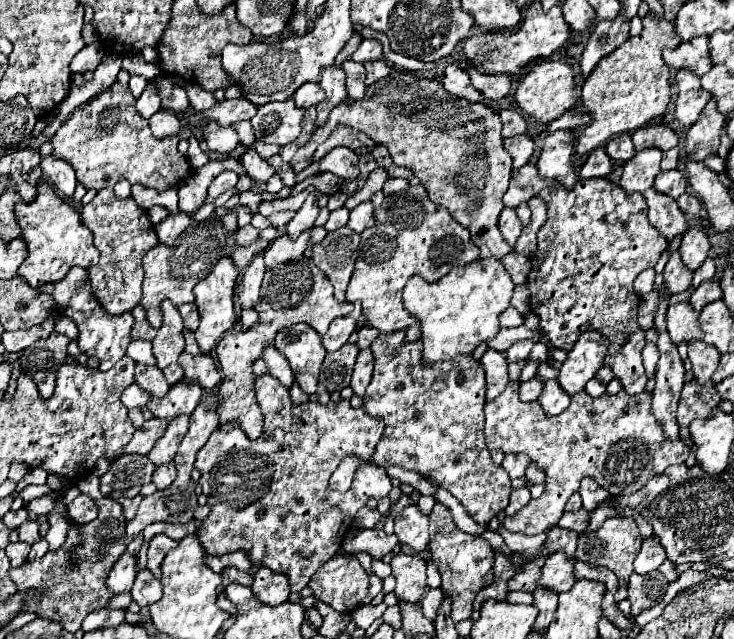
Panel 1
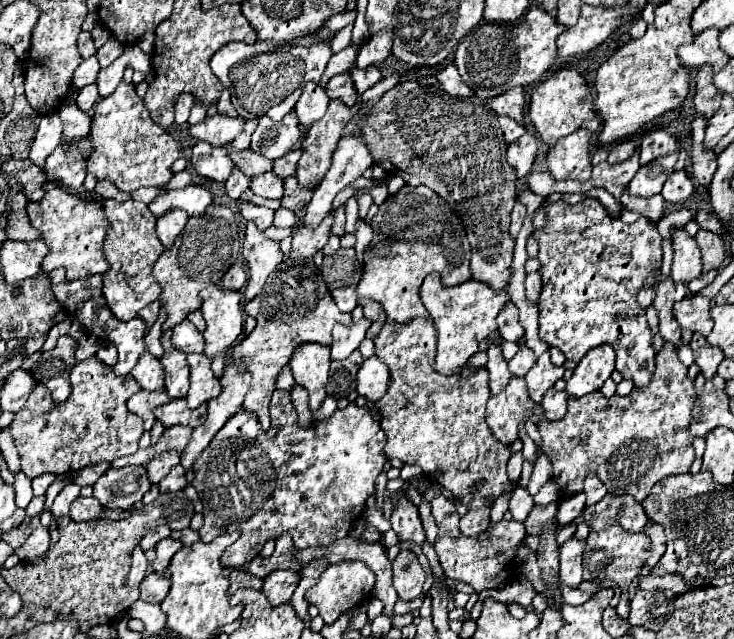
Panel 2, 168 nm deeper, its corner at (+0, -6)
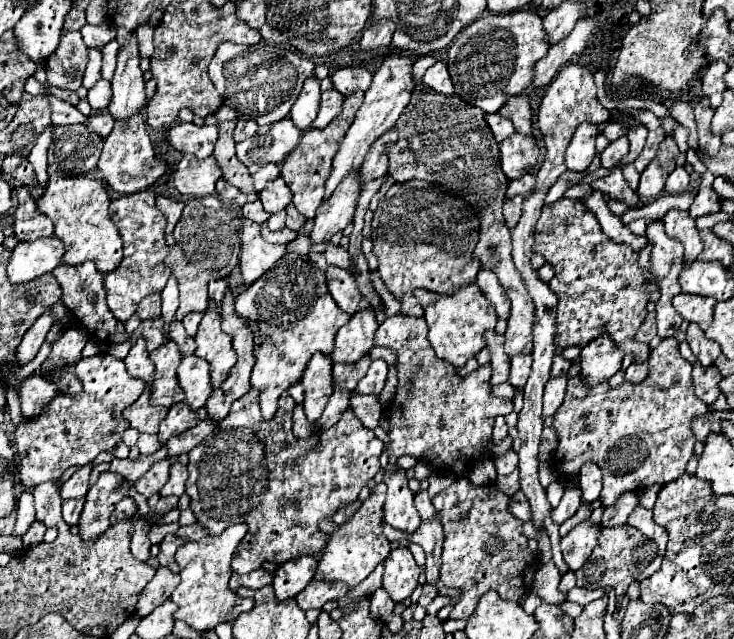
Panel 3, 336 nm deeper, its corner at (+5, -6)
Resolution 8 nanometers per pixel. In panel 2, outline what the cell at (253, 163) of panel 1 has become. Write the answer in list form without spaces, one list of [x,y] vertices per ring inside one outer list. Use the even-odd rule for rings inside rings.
[[[271,171],[267,175],[259,175],[259,179],[251,181],[251,189],[255,195],[261,195],[265,199],[281,199],[283,197],[283,179],[273,175]]]

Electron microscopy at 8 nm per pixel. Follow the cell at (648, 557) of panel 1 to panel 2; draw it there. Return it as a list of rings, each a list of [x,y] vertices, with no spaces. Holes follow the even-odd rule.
[[[653,521],[647,523],[645,535],[651,537],[651,543],[653,543],[653,555],[647,559],[647,565],[649,565],[649,567],[655,567],[655,565],[659,563],[659,559],[663,557],[663,553],[665,553],[665,543],[667,543],[667,539],[665,539],[663,527],[659,527],[659,525],[653,523]]]

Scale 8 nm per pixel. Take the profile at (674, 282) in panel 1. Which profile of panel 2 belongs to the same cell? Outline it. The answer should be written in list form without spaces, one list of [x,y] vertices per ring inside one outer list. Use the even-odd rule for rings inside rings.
[[[673,227],[673,265],[671,265],[671,277],[681,283],[689,283],[691,279],[701,275],[701,251],[695,241],[685,229]]]

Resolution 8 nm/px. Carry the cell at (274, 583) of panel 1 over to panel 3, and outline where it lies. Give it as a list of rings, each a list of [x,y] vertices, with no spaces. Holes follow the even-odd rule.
[[[302,555],[298,559],[282,563],[276,569],[274,581],[272,581],[276,599],[284,601],[284,599],[296,597],[312,581],[316,565],[318,565],[318,561],[312,559],[310,555]]]

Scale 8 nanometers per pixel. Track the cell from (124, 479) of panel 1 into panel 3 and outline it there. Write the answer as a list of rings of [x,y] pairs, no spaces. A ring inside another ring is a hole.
[[[104,471],[100,473],[96,485],[88,491],[84,511],[80,517],[80,537],[96,539],[110,527],[110,515],[120,499],[128,495],[132,481],[124,479],[118,473]]]

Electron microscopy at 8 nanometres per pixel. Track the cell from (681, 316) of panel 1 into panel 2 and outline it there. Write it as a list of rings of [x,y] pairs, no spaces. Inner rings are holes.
[[[687,293],[685,299],[681,299],[673,305],[675,319],[679,321],[679,325],[683,329],[691,329],[693,333],[701,333],[707,337],[713,329],[713,321],[709,315],[709,309],[711,309],[709,303],[711,301],[703,295]]]

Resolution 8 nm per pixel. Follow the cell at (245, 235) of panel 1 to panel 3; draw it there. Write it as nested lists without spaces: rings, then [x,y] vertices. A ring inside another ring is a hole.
[[[246,219],[242,225],[242,253],[240,253],[240,273],[244,285],[260,279],[282,255],[286,253],[284,245],[266,243],[260,235],[260,225]]]

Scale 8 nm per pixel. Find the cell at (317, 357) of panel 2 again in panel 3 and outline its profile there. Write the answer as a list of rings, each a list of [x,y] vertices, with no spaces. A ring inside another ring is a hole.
[[[312,355],[310,365],[306,367],[300,383],[304,387],[304,413],[310,423],[314,423],[332,395],[332,361],[328,355]]]

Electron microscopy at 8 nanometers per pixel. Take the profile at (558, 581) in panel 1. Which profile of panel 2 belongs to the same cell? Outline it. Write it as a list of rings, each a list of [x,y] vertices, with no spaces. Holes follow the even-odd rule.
[[[571,537],[569,541],[565,541],[561,545],[561,569],[559,569],[559,575],[561,575],[561,581],[571,585],[571,587],[579,587],[579,583],[583,581],[581,573],[583,573],[583,551],[585,551],[585,545],[587,541],[585,539],[575,539]]]

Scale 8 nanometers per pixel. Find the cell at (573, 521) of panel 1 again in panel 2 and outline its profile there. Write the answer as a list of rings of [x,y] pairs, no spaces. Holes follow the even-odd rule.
[[[607,493],[599,503],[585,509],[585,523],[591,523],[593,531],[621,525],[623,529],[637,533],[647,525],[647,515],[635,497]]]

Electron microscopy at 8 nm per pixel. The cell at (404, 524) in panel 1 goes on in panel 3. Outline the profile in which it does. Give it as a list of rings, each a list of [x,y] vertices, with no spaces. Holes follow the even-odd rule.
[[[404,469],[384,471],[388,495],[384,503],[384,521],[404,533],[414,533],[420,527],[420,515],[414,507],[414,493],[408,489]]]

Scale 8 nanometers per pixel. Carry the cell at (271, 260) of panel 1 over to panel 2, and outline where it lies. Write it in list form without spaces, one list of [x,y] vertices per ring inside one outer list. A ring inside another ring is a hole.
[[[333,211],[315,227],[301,227],[295,235],[293,235],[293,249],[289,253],[289,257],[313,257],[319,249],[325,247],[325,243],[329,241],[331,235],[331,227],[333,227]]]

